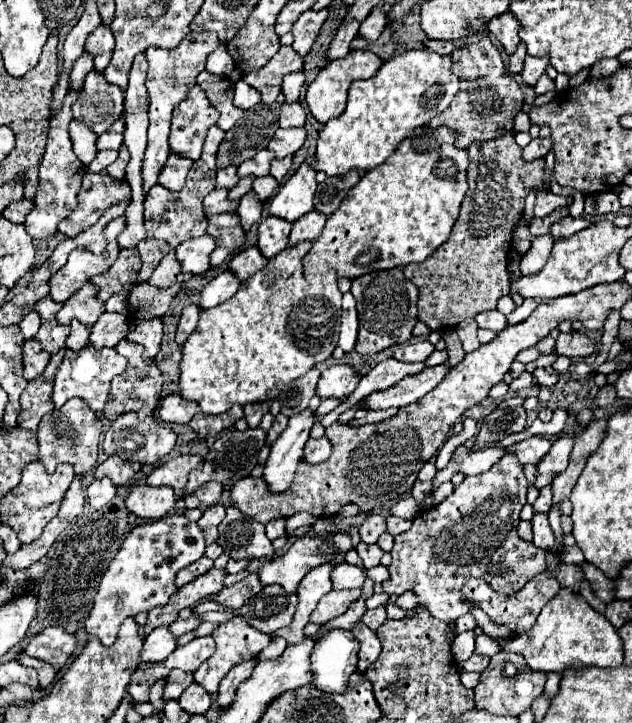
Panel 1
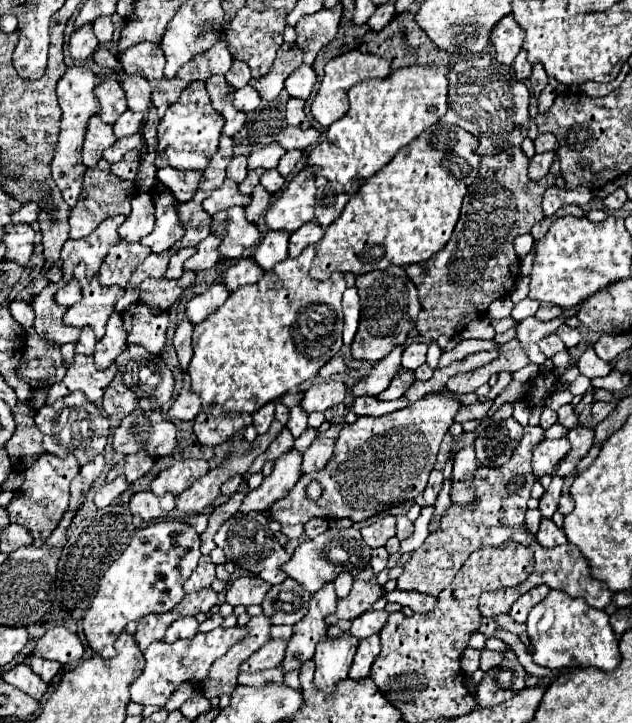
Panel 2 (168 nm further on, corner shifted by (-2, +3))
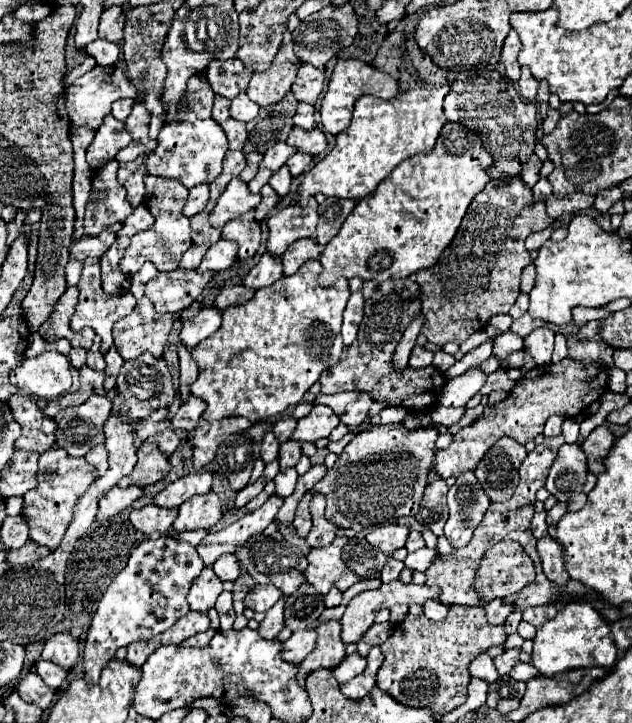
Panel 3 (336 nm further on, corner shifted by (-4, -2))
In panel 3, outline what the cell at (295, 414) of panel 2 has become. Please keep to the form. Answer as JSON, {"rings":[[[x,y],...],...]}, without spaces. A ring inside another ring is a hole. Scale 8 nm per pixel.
{"rings":[[[293,439],[285,441],[285,443],[281,445],[281,449],[279,449],[281,471],[283,471],[285,467],[293,467],[293,465],[297,465],[299,457],[301,457],[301,443],[293,443]]]}

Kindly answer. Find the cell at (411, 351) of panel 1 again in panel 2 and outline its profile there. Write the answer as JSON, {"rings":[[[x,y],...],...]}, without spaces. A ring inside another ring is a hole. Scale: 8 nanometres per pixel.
{"rings":[[[421,342],[407,344],[403,352],[403,368],[417,370],[421,364],[425,364],[425,356],[427,356],[427,344],[421,344]]]}

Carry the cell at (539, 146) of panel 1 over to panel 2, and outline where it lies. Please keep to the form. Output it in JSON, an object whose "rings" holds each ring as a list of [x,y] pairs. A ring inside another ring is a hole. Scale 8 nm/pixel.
{"rings":[[[545,152],[545,154],[535,154],[531,164],[529,164],[529,178],[531,180],[541,180],[549,174],[549,168],[555,160],[553,152]]]}

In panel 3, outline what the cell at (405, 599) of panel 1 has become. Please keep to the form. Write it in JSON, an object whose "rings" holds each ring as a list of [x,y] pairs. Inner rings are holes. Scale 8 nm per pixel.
{"rings":[[[429,599],[429,601],[423,603],[423,615],[425,615],[427,619],[431,619],[431,621],[441,621],[441,619],[447,615],[447,611],[449,611],[447,605],[437,603],[437,601],[433,601],[433,599]]]}

